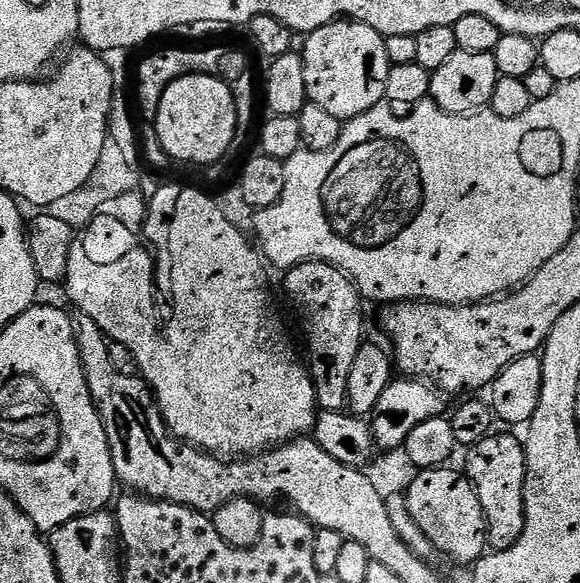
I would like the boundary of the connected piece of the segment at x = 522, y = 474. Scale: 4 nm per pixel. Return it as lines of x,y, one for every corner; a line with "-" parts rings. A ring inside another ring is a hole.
493,432
485,440
466,451
467,478
475,485
477,500
481,500
481,508
485,512
487,521
487,544
492,551
508,550
521,540
521,532
525,532
525,480
527,479
527,451
524,443
519,442
511,434

